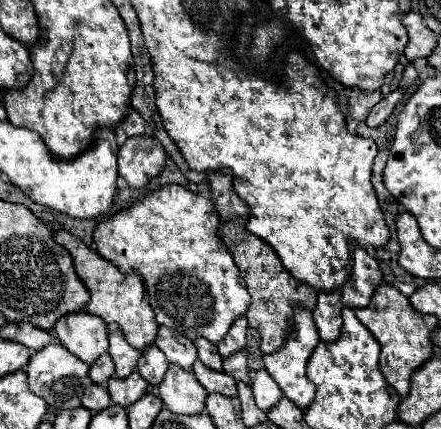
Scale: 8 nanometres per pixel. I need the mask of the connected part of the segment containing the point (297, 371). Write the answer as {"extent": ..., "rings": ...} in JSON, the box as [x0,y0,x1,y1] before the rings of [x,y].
{"extent":[264,307,320,409],"rings":[[[294,307],[294,323],[292,323],[292,329],[288,333],[288,339],[286,343],[274,351],[274,353],[268,353],[264,355],[264,367],[266,371],[272,375],[272,379],[280,385],[282,393],[294,401],[300,409],[306,409],[312,401],[314,401],[314,393],[316,393],[316,387],[308,381],[306,377],[306,363],[308,363],[308,357],[312,355],[314,347],[318,345],[320,341],[320,335],[318,335],[318,329],[316,329],[316,323],[312,319],[312,313],[308,309],[302,309],[302,307]]]}

